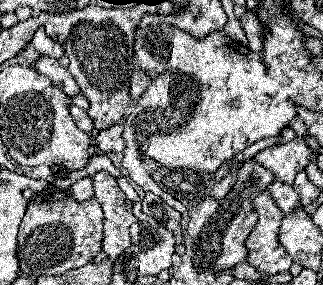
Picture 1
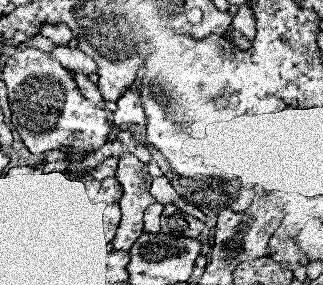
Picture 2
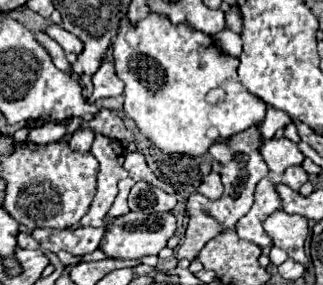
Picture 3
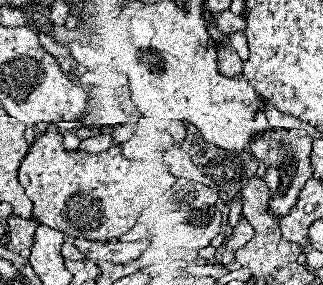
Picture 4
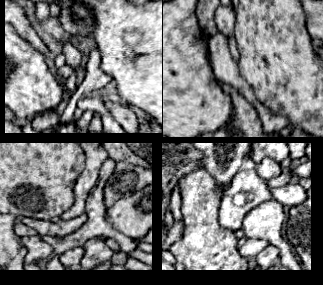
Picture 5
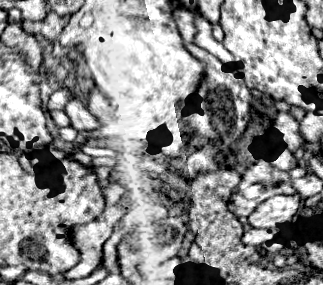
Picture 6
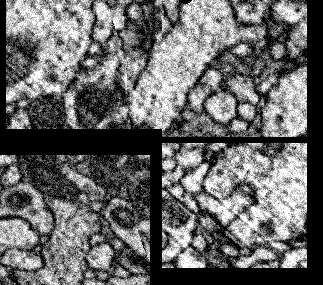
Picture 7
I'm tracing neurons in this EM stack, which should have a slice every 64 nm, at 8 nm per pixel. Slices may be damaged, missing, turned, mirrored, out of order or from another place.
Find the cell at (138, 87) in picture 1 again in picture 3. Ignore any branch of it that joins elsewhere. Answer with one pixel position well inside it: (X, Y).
(139, 7)

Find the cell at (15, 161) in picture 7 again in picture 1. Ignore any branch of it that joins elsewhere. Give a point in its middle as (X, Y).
(287, 159)

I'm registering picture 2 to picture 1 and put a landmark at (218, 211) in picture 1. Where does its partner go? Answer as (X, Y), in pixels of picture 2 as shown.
(239, 218)

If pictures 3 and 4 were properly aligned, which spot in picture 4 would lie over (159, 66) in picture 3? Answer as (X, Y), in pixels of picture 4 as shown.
(165, 63)

